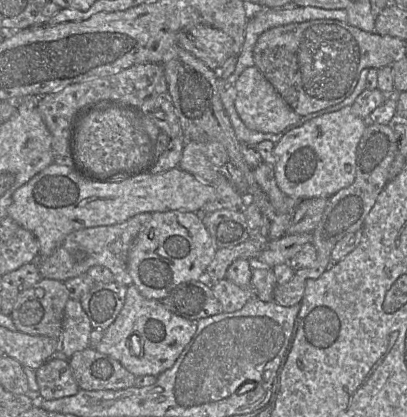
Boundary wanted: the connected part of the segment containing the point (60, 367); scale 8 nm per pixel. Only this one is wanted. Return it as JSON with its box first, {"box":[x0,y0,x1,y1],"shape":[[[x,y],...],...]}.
{"box":[36,360,80,400],"shape":[[[48,360],[36,370],[36,380],[39,392],[46,400],[73,396],[80,390],[67,360]]]}

